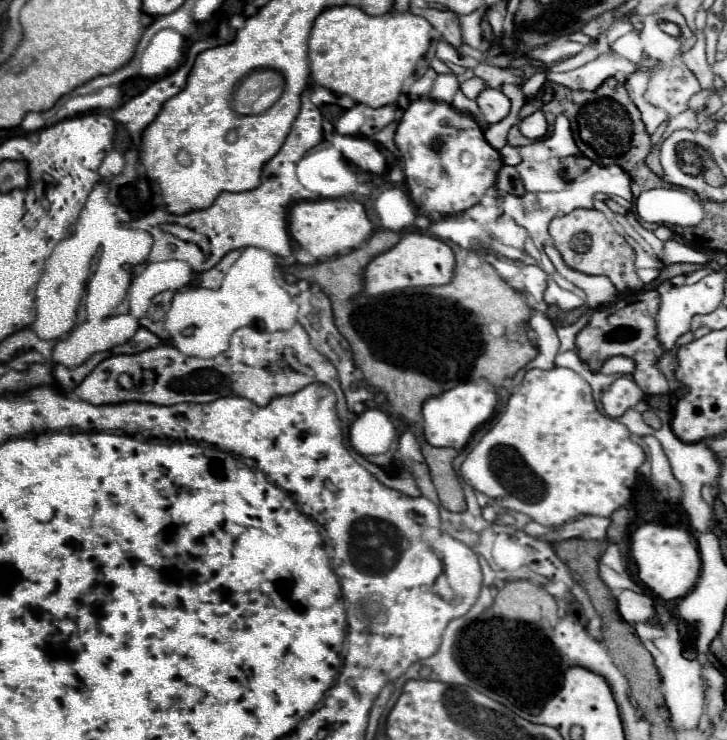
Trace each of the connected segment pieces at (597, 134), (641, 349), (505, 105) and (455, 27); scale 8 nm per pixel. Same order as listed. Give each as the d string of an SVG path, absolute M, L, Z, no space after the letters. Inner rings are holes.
M549 81L545 83L545 87L553 89L553 101L545 105L545 113L547 119L555 119L557 113L563 113L569 117L573 133L577 133L577 139L585 141L587 145L581 145L583 155L591 157L595 163L599 165L619 165L623 167L631 179L633 179L633 193L635 197L639 195L639 157L647 157L647 153L651 151L651 141L649 135L645 131L645 125L641 121L641 115L637 111L637 107L627 107L627 103L631 105L625 85L617 81L617 91L615 95L607 93L607 87L595 93L589 91L571 91L567 87L561 85L551 85Z
M639 291L631 303L629 297L621 297L619 301L611 303L609 307L601 307L593 313L591 323L577 335L577 351L579 357L589 363L593 371L599 371L601 363L613 355L627 355L635 359L635 383L647 395L659 395L669 391L669 383L663 373L655 367L657 357L663 355L663 347L659 345L657 331L655 331L655 315L659 307L659 293L657 291Z
M499 89L483 91L477 97L477 103L481 107L485 123L499 123L499 121L509 115L509 109L511 109L509 97L503 91L499 91Z
M411 7L411 13L425 17L445 37L445 41L449 41L453 47L461 45L463 39L461 39L461 23L459 23L457 13L453 13L449 9L441 11L441 9L431 9L431 7L427 7L427 9Z

